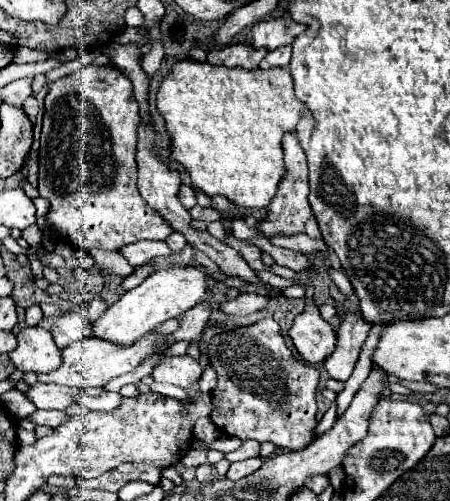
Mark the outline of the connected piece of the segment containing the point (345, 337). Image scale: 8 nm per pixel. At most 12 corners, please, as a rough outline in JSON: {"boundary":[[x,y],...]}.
{"boundary":[[340,312],[336,350],[324,360],[330,378],[354,372],[370,324]]}

